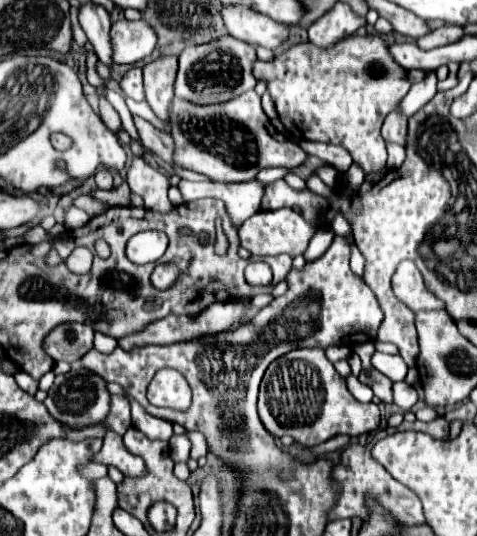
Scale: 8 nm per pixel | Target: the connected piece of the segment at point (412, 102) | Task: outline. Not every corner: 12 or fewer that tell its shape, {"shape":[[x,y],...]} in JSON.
{"shape":[[436,70],[412,84],[398,108],[412,116],[436,94]]}

